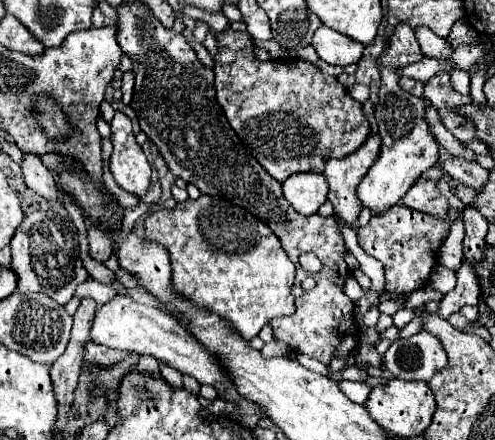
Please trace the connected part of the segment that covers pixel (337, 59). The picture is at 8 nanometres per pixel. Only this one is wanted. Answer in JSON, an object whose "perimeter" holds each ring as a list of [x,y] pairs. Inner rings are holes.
{"perimeter":[[[320,26],[314,32],[312,46],[324,62],[334,64],[334,66],[356,64],[364,52],[364,44],[354,42],[352,38],[340,32],[334,32],[328,26]]]}

